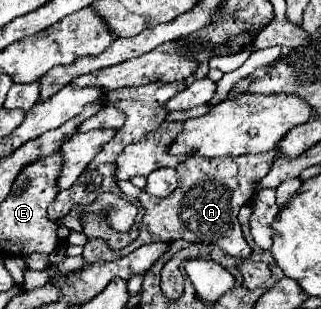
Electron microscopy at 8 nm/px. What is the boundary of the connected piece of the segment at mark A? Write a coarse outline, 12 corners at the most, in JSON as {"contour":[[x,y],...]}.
{"contour":[[278,147],[232,159],[188,157],[164,199],[140,193],[138,239],[88,239],[86,265],[154,241],[212,243],[248,259],[236,219]]}

